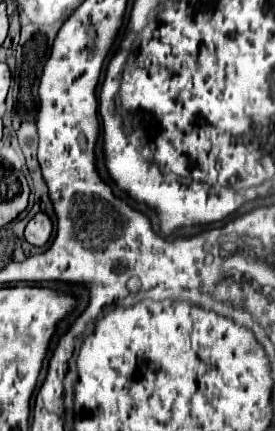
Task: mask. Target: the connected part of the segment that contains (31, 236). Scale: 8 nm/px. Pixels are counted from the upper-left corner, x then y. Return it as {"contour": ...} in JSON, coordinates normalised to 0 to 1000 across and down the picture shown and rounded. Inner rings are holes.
{"contour":[[[138,490],[95,522],[95,559],[131,568],[131,573],[153,573],[175,555],[182,555],[182,541],[189,541],[189,508],[160,494],[160,490]]]}

